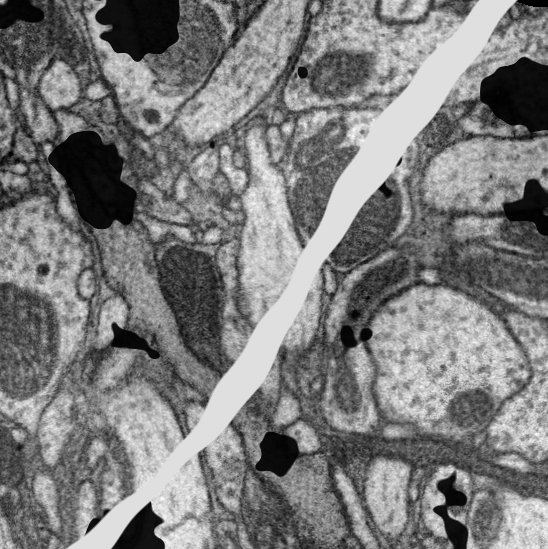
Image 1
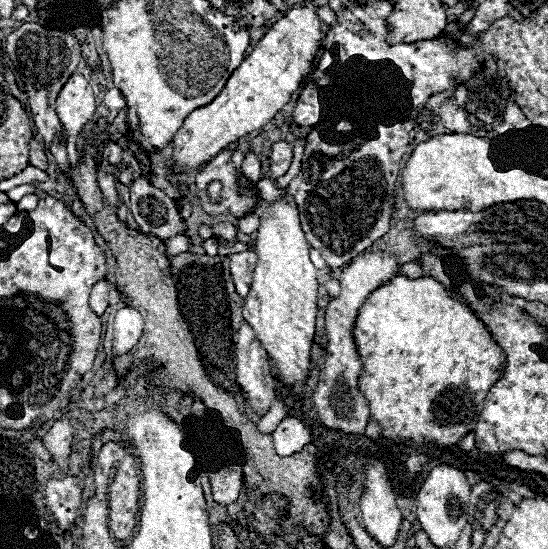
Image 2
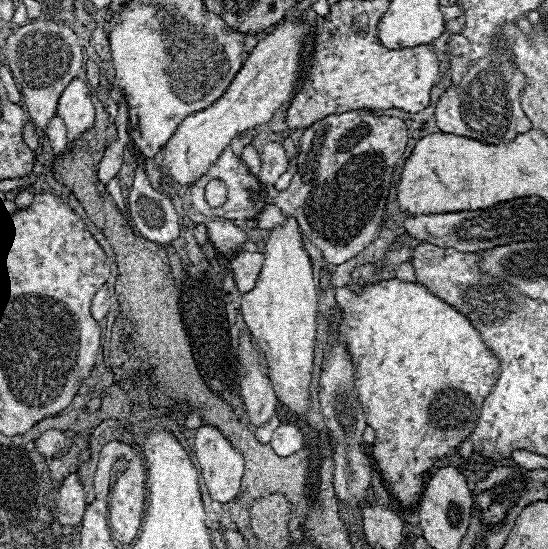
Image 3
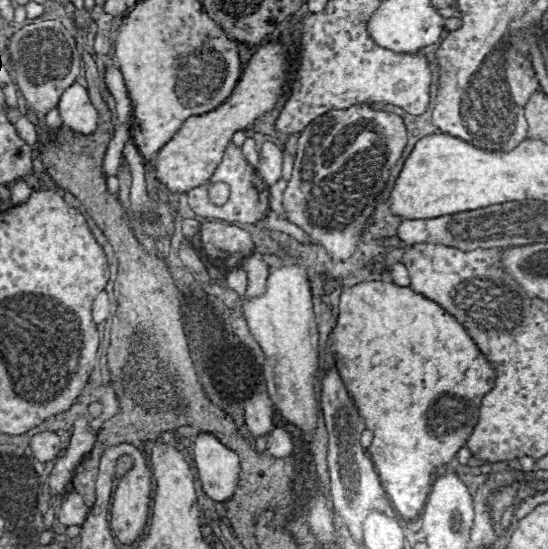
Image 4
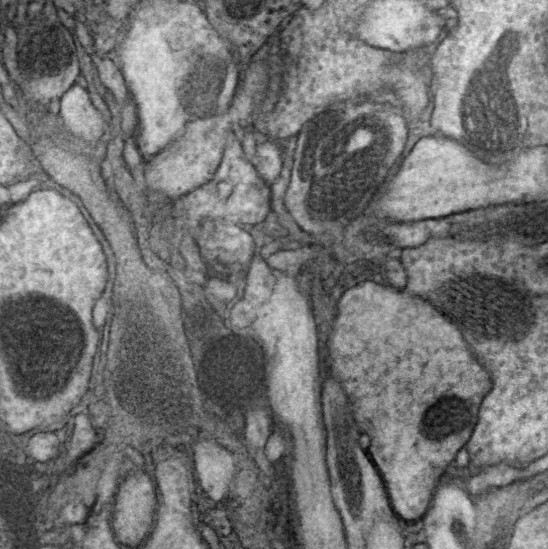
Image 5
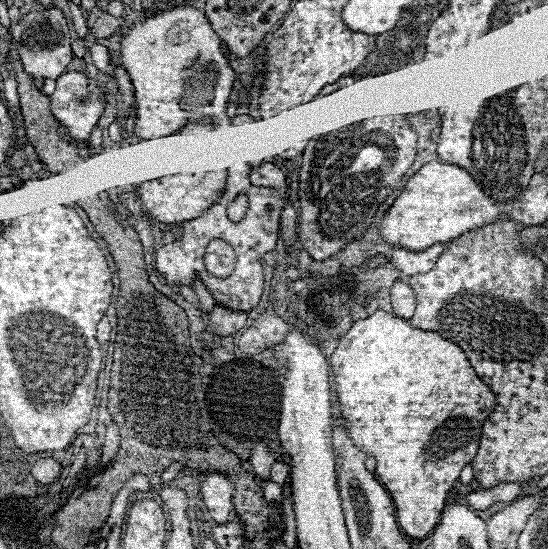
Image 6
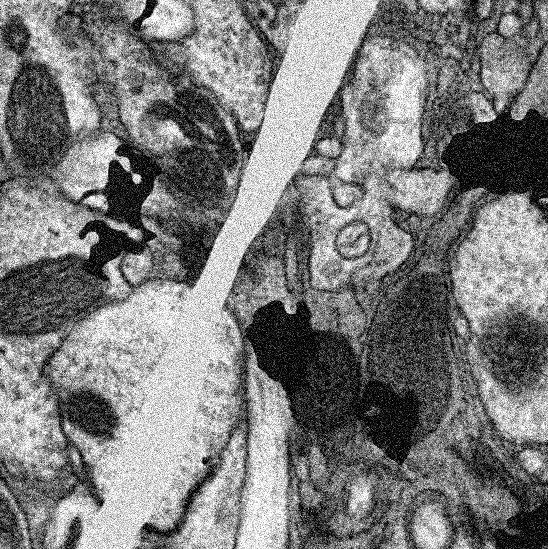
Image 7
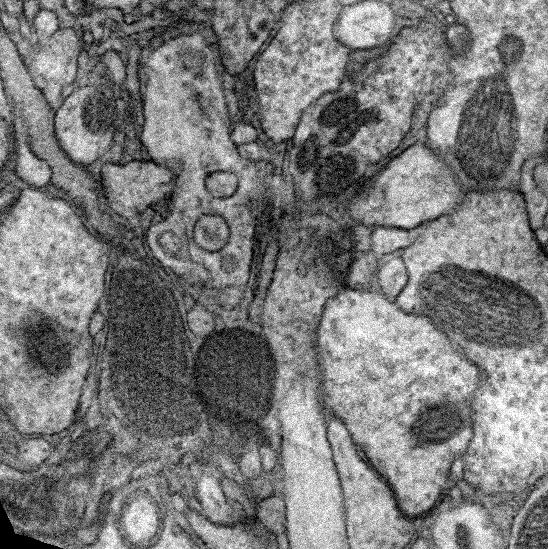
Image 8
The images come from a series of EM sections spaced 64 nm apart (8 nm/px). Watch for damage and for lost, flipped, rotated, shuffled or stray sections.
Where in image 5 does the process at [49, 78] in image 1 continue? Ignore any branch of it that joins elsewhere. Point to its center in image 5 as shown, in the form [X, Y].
[82, 118]

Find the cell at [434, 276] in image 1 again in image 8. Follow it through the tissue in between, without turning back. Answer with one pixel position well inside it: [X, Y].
[393, 278]

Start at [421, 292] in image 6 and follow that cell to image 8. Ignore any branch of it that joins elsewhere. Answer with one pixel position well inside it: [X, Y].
[531, 409]

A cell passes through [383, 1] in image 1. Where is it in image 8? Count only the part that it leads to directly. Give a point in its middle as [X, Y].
[364, 25]

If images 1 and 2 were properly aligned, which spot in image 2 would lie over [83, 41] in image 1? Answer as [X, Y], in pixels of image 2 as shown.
[97, 52]

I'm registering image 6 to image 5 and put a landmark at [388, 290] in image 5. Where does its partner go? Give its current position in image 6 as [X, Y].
[398, 318]

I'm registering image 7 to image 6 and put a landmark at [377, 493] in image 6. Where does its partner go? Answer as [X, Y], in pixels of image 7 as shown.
[208, 488]

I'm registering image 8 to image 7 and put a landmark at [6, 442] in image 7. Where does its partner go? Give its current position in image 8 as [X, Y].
[529, 448]

